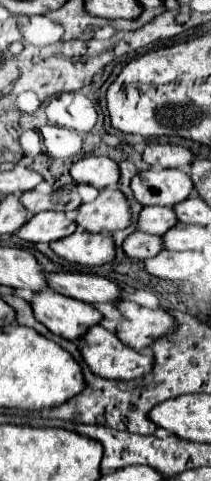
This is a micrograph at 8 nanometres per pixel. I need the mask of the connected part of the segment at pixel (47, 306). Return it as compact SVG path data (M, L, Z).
M41 291L33 297L35 317L45 323L45 327L65 339L81 339L89 327L99 325L103 315L83 301L75 301L57 291Z

